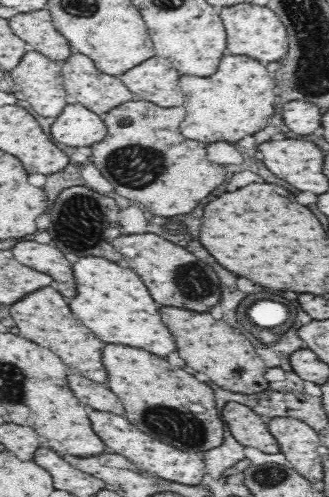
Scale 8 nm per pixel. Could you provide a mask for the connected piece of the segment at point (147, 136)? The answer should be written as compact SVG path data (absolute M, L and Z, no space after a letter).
M132 100L104 114L106 136L90 146L90 161L113 184L113 190L124 198L140 202L154 216L168 218L188 214L224 182L224 166L208 162L206 144L188 140L180 134L178 128L184 116L186 110L182 106L160 108L150 102Z

